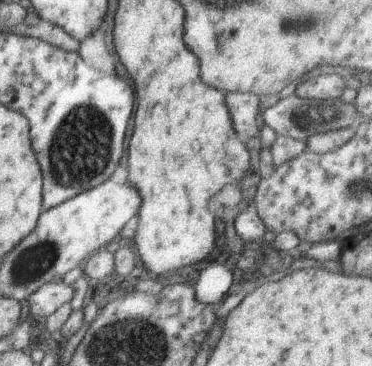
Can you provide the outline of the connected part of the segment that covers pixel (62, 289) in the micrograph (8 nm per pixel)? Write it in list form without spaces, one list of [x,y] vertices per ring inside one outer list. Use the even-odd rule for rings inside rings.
[[[56,280],[41,286],[27,300],[30,305],[30,316],[50,316],[60,306],[70,303],[74,296],[74,287],[67,285],[62,280]]]

